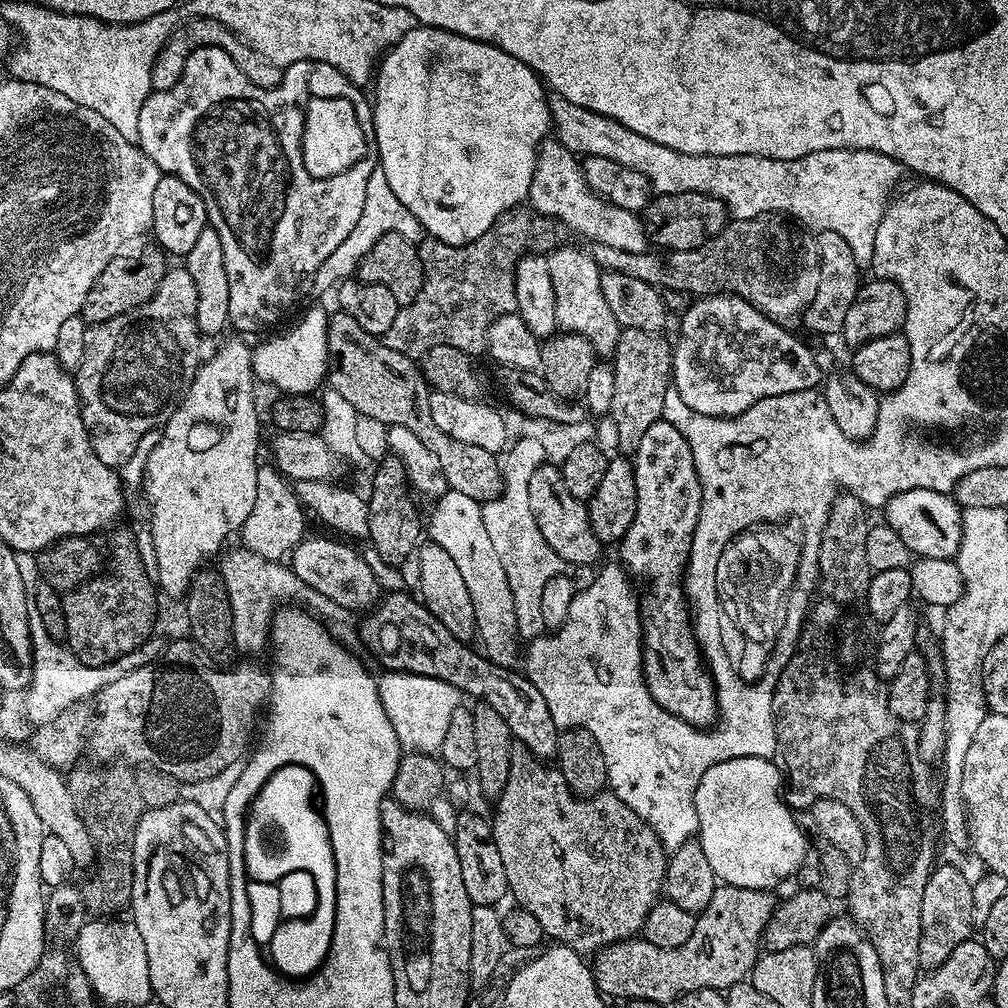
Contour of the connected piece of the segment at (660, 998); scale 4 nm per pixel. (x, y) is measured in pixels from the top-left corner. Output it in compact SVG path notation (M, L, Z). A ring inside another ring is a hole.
M721 883L713 894L713 900L710 902L707 909L699 913L696 916L696 929L690 935L690 938L686 939L686 942L682 944L680 948L674 949L660 949L658 946L652 945L648 940L643 938L633 938L630 940L622 940L618 944L612 944L608 948L604 948L601 952L595 953L594 961L591 965L592 976L596 980L596 989L601 992L605 997L611 998L611 996L621 996L625 1002L631 1002L633 1000L649 1000L657 1006L675 1005L676 1001L681 1000L682 997L694 992L696 990L702 990L703 988L715 988L717 990L727 990L732 988L740 981L743 981L745 977L752 971L752 967L756 965L756 959L762 954L762 941L764 938L764 931L768 925L768 920L772 917L772 911L775 910L778 900L777 897L772 897L771 891L763 888L739 888L733 884Z

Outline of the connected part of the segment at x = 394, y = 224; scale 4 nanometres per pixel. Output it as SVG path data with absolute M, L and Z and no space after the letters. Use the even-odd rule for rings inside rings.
M377 166L374 174L370 174L370 182L366 182L366 206L362 206L362 218L358 218L358 226L354 226L354 230L350 230L350 238L346 238L346 242L342 242L342 246L338 246L338 250L330 254L330 258L326 258L322 266L318 266L314 284L320 288L331 289L337 283L336 276L351 277L357 271L360 259L372 249L372 244L391 232L402 234L402 238L413 242L420 242L420 239L423 241L426 236L418 218L414 218L414 214L410 214L410 210L406 210L406 206L398 202L398 194L390 190L386 174Z

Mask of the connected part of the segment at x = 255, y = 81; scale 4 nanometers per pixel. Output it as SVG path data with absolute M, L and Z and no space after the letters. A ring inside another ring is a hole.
M197 16L185 19L176 31L169 36L164 49L158 54L158 58L152 67L153 92L170 90L170 86L174 86L178 82L178 78L184 73L186 58L195 48L221 48L226 50L226 54L230 54L230 58L238 66L238 70L242 70L242 74L246 74L246 78L254 86L271 90L280 85L282 70L265 60L253 45L241 40L236 33L231 32L226 26L222 26L222 22L218 22L214 18Z

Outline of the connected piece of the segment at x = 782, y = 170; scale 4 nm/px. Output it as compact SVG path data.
M553 95L550 102L555 139L559 140L562 146L566 146L566 150L576 153L577 157L610 158L610 162L618 162L630 170L638 170L652 184L653 193L661 196L683 192L710 194L728 207L728 215L732 220L749 220L769 214L783 214L799 222L805 229L815 230L817 233L837 232L842 234L842 238L846 238L850 250L854 250L854 258L861 266L871 265L874 234L882 222L884 211L888 209L889 200L901 187L900 179L906 176L904 165L899 164L894 158L874 150L857 148L818 150L814 154L806 154L802 158L793 160L775 160L765 156L682 154L678 150L670 150L670 146L650 142L650 138L642 134L634 134L634 130L622 126L622 122L614 118L585 108L577 108L574 102L561 96Z

